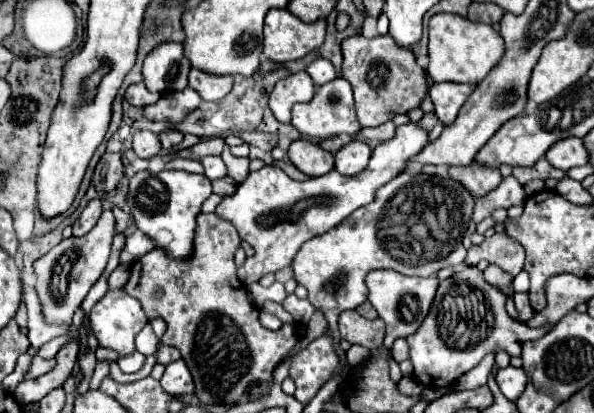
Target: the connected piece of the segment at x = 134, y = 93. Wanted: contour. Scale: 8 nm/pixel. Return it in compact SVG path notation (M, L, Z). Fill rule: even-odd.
M135 83L135 85L131 85L131 87L125 91L125 101L129 101L129 103L135 105L135 107L153 105L153 103L157 103L159 97L161 97L159 93L147 91L147 87L145 87L143 83Z

